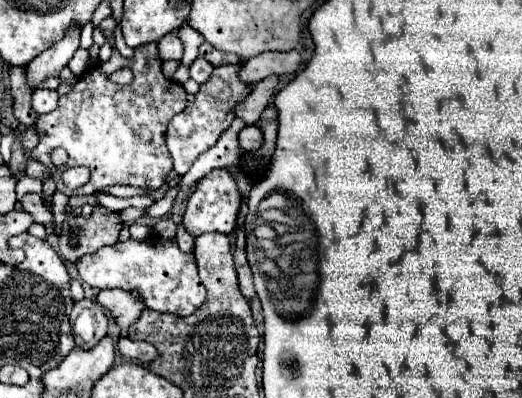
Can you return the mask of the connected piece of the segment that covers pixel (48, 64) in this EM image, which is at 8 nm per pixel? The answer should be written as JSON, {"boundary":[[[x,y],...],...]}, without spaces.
{"boundary":[[[70,26],[70,30],[64,34],[62,42],[58,42],[56,46],[48,48],[46,52],[42,52],[40,56],[36,56],[28,66],[26,66],[26,80],[28,86],[32,90],[40,88],[40,84],[48,78],[48,76],[60,76],[62,68],[70,62],[70,58],[74,56],[74,52],[80,46],[80,28]]]}

